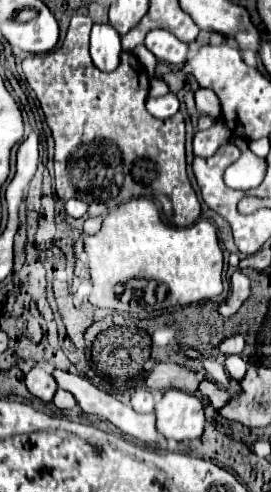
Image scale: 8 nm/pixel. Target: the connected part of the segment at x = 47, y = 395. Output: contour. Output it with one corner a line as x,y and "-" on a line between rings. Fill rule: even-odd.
40,365
32,367
26,373
26,387
34,397
38,397
42,401
52,401
56,389
58,389
54,377
46,369
42,369

